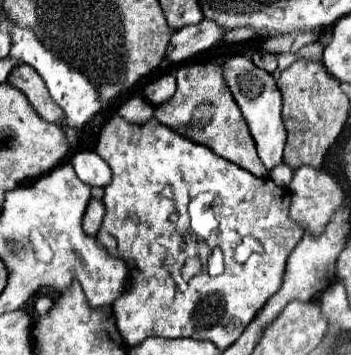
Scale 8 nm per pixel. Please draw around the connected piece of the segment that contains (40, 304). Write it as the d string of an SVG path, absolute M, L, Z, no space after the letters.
M37 292L32 297L34 303L34 309L38 314L46 314L50 308L52 308L52 298L42 294L41 292Z

